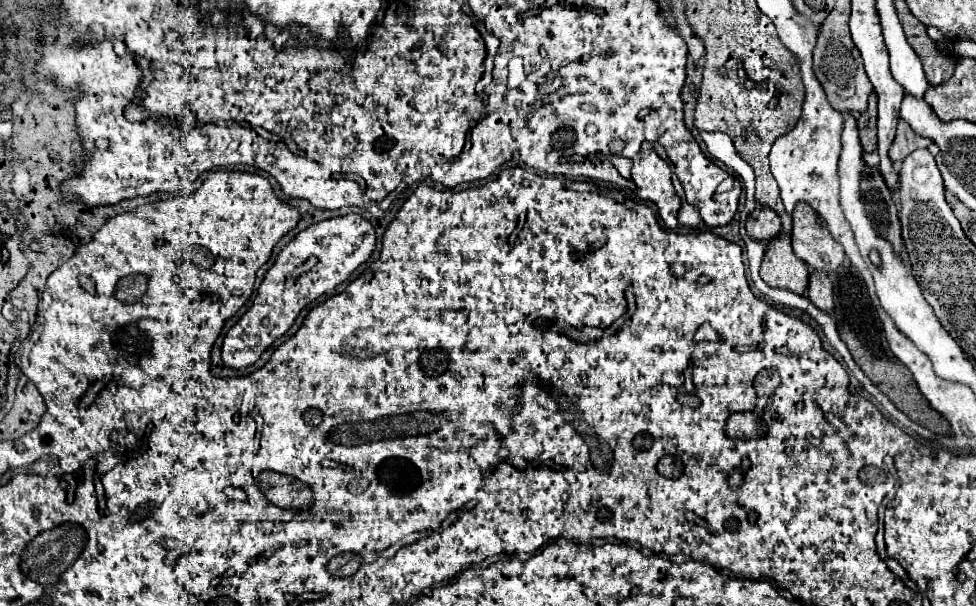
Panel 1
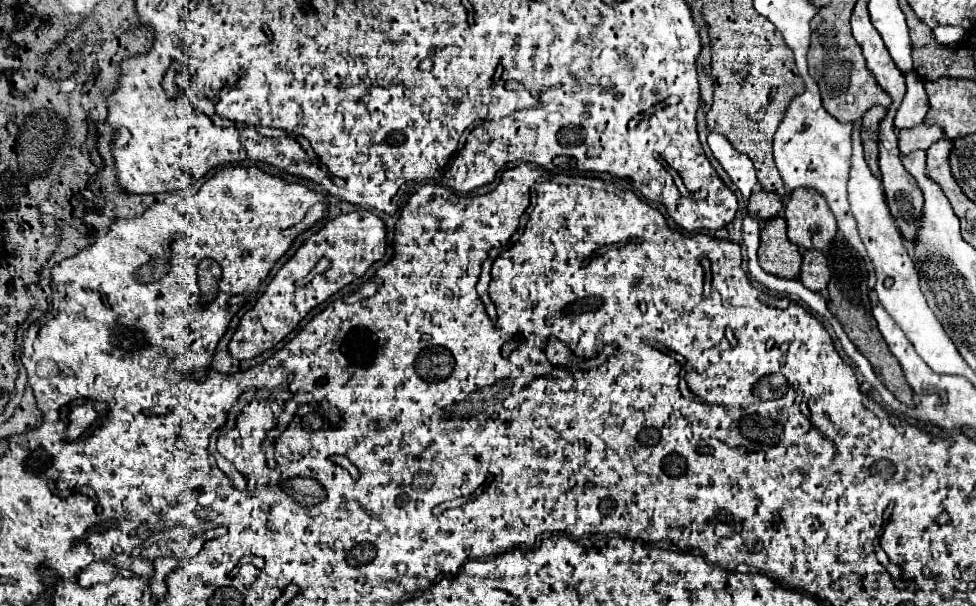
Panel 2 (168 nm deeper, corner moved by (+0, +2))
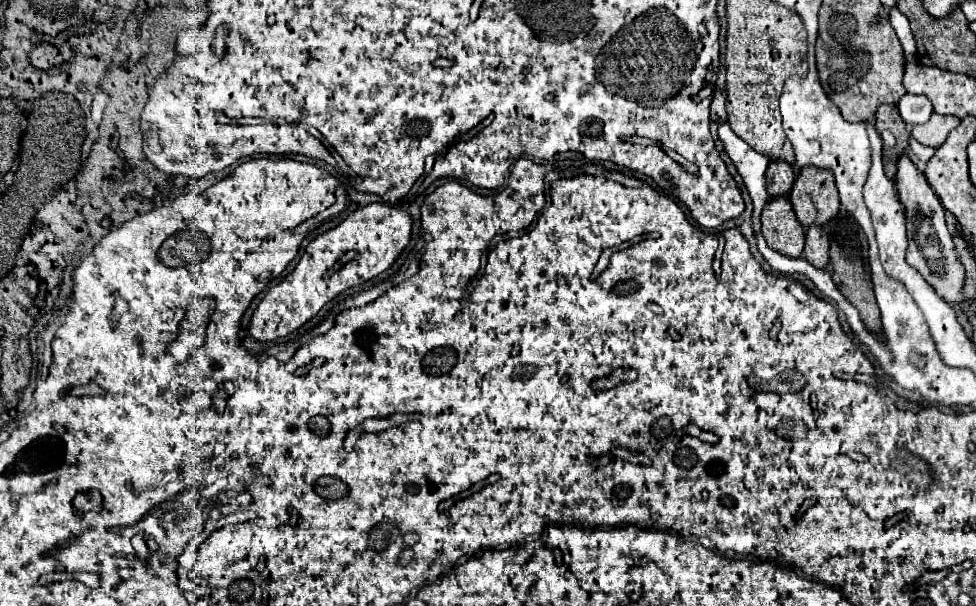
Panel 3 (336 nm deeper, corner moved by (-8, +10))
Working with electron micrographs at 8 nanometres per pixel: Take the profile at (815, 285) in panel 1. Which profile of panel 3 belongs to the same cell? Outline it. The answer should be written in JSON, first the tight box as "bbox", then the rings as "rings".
{"bbox":[804,225,830,267],"rings":[[[812,225],[806,229],[806,247],[804,247],[804,257],[810,261],[814,267],[826,267],[830,257],[828,257],[828,235],[820,225]]]}

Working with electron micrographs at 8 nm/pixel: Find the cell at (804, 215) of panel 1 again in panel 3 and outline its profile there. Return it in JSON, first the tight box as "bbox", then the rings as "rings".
{"bbox":[790,167,840,227],"rings":[[[818,167],[800,169],[792,185],[790,203],[804,227],[824,225],[836,217],[840,201],[834,185],[834,173]]]}

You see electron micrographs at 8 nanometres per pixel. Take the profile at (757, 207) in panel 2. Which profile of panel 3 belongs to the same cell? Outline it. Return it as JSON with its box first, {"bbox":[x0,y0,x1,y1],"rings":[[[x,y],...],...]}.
{"bbox":[766,161,794,197],"rings":[[[772,161],[766,171],[766,187],[772,197],[790,193],[794,183],[794,169],[784,161]]]}

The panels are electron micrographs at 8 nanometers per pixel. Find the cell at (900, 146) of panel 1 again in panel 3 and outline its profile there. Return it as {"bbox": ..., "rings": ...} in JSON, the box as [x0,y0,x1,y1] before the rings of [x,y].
{"bbox":[912,113,960,147],"rings":[[[932,113],[932,117],[922,123],[922,125],[914,125],[912,129],[912,137],[916,141],[920,141],[922,145],[928,145],[928,147],[940,147],[948,133],[952,129],[956,129],[956,125],[960,125],[960,119],[958,117],[944,117],[944,115],[938,115],[938,113]]]}

